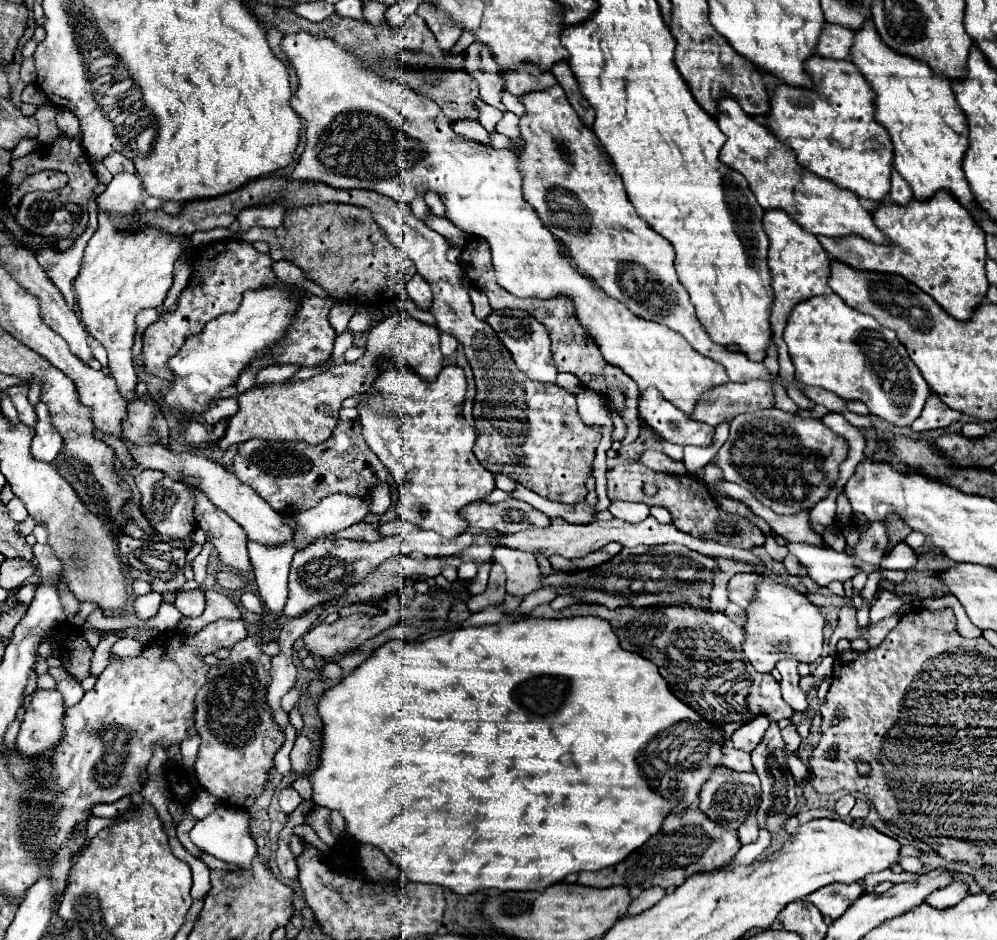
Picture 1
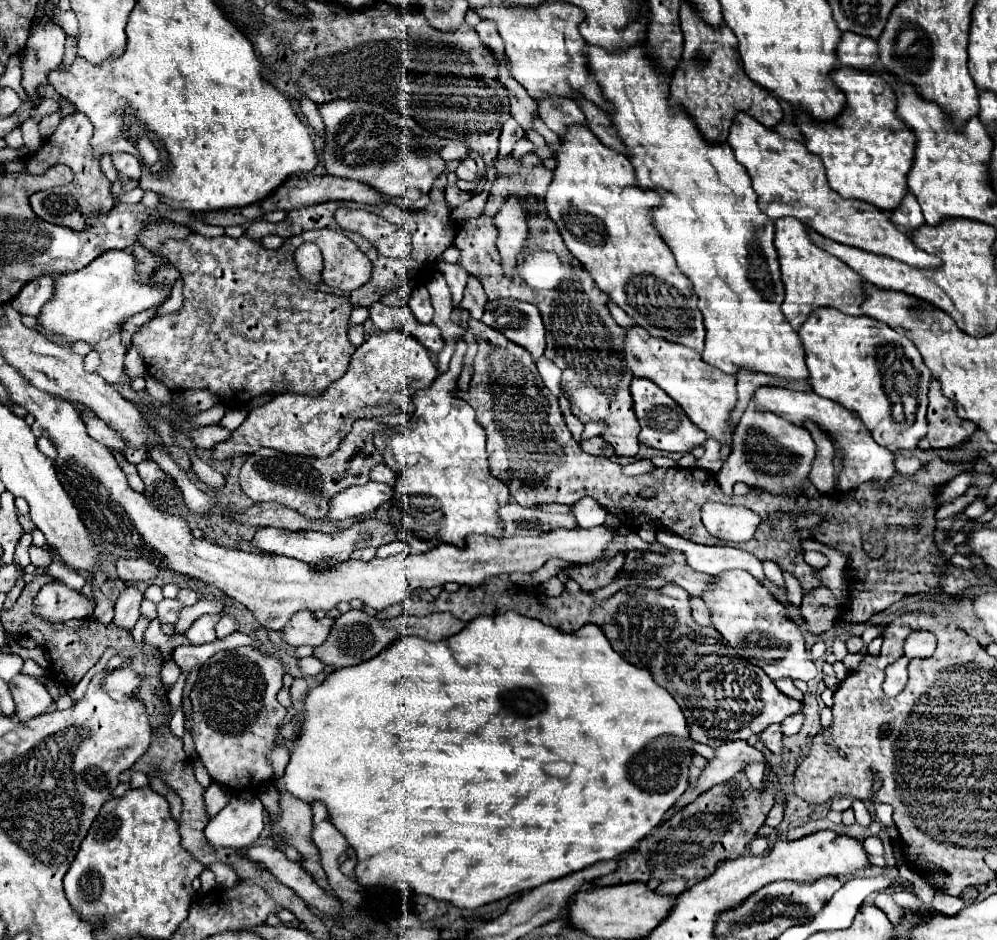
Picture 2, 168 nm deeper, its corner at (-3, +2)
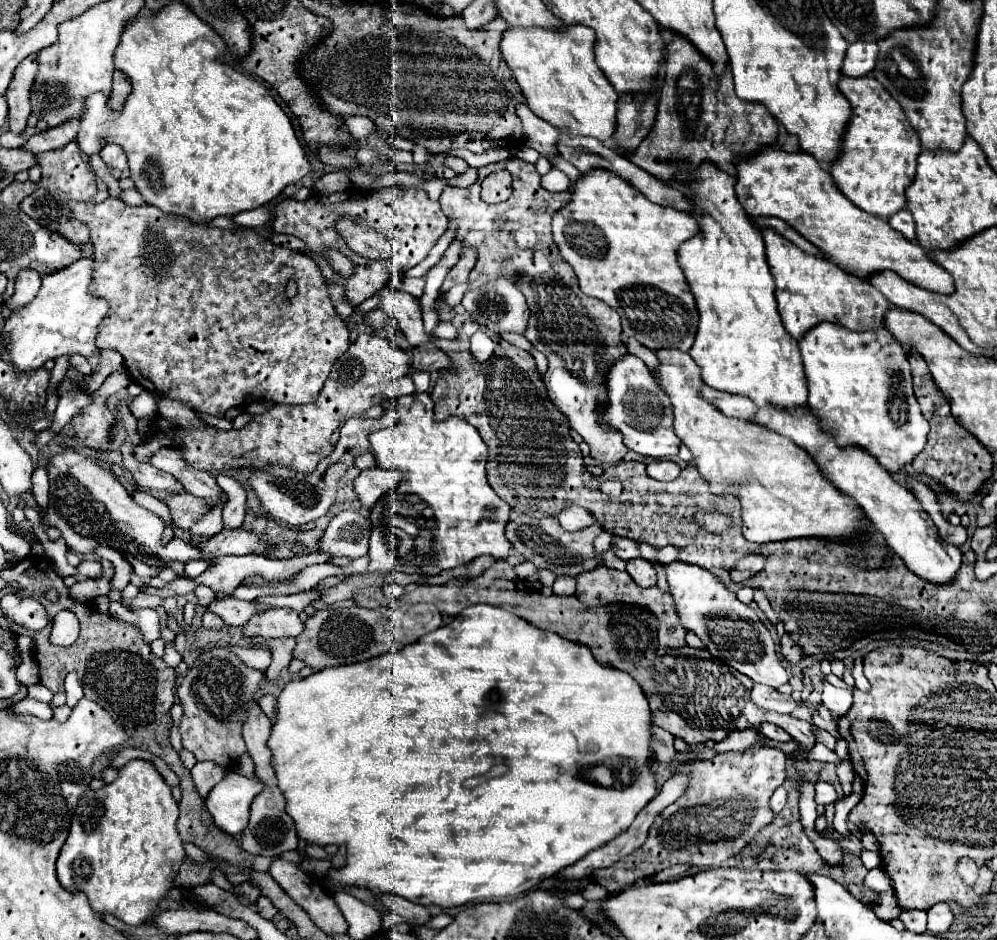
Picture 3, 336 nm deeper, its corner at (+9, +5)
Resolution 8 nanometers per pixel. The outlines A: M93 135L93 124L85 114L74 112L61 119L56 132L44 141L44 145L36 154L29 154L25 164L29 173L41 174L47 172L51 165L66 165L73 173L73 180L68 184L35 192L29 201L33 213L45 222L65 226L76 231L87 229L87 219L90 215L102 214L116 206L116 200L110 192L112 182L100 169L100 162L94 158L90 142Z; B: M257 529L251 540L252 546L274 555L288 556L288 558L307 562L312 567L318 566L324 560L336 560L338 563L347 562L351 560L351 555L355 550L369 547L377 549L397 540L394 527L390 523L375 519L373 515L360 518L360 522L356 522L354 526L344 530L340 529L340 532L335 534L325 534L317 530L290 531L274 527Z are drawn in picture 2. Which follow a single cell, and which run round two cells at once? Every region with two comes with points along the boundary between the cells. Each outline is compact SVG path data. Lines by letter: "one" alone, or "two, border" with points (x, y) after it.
A: one
B: one

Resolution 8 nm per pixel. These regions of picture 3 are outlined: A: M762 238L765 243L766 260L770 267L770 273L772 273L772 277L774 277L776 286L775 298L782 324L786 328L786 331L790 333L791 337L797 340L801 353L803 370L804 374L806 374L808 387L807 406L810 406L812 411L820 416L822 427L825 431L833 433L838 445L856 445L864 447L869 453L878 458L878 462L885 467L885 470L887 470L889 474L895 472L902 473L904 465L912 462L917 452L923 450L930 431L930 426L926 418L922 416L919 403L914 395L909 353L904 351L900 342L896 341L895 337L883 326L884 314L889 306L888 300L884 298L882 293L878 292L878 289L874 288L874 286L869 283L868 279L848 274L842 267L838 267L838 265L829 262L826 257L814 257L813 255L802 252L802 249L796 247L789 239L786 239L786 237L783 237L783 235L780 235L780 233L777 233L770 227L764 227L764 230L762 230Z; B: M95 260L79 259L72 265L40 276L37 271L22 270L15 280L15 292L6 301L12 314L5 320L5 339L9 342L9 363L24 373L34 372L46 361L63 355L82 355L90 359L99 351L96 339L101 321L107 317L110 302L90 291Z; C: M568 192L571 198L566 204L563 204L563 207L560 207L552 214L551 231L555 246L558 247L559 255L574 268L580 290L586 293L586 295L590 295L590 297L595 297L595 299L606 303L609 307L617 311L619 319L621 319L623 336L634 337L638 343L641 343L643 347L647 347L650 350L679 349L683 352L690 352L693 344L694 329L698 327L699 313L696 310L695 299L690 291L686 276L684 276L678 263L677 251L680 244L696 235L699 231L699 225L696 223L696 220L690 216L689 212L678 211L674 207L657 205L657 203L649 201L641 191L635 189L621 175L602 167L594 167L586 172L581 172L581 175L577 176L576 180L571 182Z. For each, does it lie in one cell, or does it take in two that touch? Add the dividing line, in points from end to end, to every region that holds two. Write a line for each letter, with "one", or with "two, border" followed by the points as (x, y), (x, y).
A: two, border (882, 326), (865, 330), (852, 330), (843, 324), (822, 320), (814, 324), (797, 340)
B: two, border (42, 276), (37, 293), (29, 303), (12, 312)
C: one

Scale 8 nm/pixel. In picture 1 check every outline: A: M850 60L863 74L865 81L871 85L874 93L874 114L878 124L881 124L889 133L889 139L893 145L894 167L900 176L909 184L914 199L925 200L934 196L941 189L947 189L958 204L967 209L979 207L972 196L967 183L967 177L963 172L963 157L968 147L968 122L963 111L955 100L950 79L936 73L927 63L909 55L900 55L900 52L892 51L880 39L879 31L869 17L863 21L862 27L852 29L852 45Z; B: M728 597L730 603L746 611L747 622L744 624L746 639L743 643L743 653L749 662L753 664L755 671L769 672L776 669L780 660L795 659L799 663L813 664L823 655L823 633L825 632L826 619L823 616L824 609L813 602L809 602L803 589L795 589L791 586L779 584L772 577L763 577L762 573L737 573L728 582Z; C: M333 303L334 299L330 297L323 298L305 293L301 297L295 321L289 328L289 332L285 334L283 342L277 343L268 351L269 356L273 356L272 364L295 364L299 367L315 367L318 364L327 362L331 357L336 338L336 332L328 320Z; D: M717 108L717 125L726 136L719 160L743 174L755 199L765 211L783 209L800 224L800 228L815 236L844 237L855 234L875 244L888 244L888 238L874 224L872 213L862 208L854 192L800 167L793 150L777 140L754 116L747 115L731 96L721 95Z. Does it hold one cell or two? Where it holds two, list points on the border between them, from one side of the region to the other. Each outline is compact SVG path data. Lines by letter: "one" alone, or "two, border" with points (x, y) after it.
A: one
B: two, border (764, 577), (755, 586), (755, 598), (745, 609)
C: one
D: one

